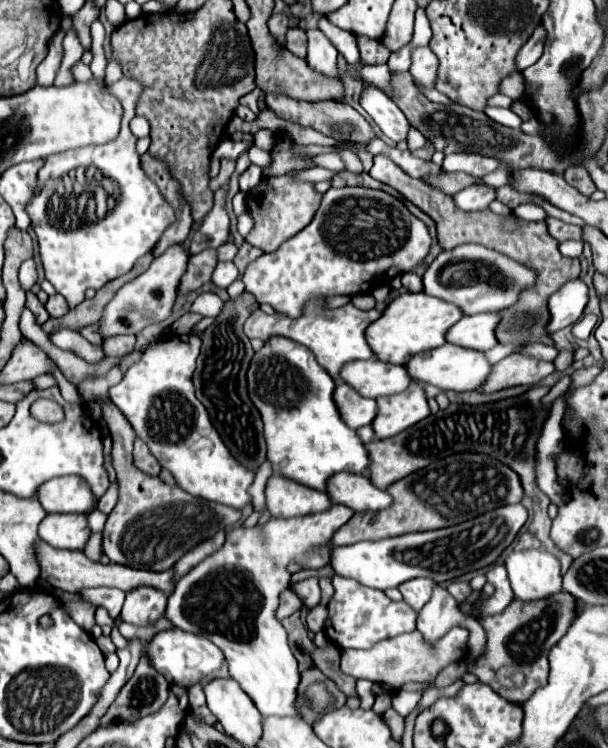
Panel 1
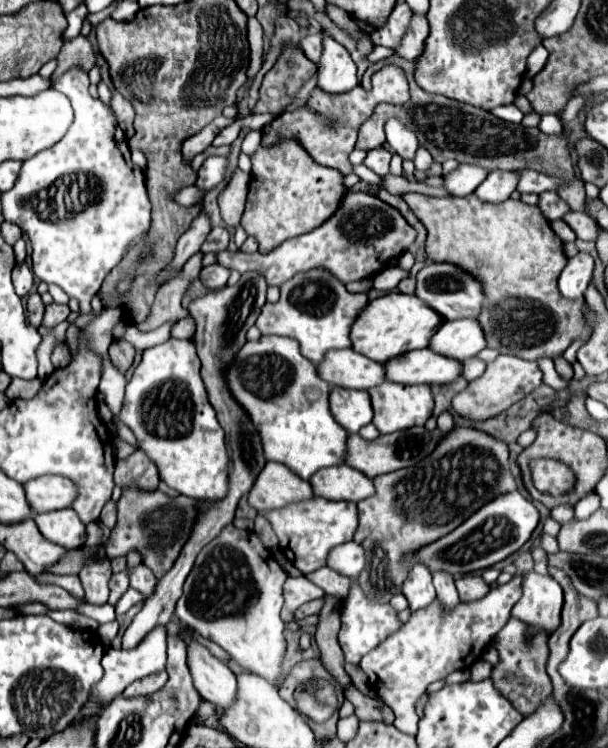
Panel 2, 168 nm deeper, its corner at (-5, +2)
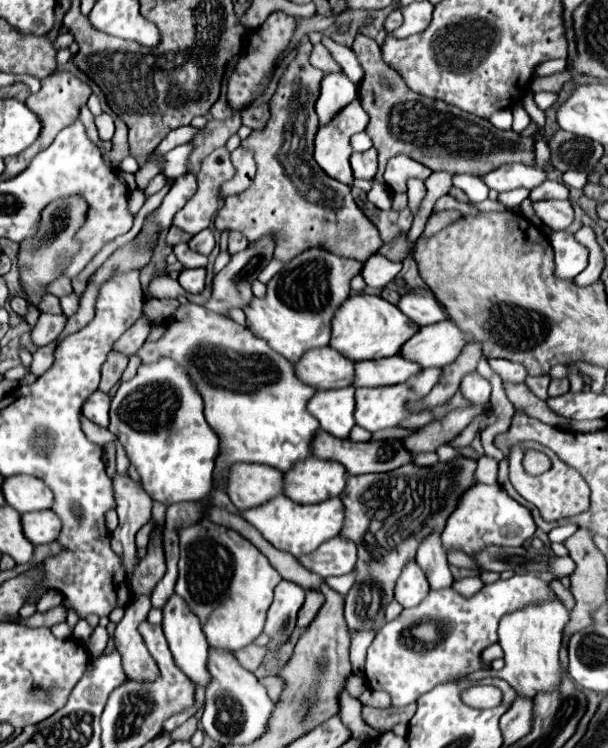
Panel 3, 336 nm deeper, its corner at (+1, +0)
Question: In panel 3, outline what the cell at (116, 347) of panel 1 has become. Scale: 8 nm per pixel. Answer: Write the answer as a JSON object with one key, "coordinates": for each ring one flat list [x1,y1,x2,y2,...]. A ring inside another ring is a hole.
{"coordinates":[[108,353,108,359,102,365,102,379,100,379,98,391,108,393,120,381,120,375,126,369,126,365,128,365,128,357,126,355]]}

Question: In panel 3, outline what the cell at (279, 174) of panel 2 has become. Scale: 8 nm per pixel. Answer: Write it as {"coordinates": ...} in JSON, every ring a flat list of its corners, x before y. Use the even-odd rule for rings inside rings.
{"coordinates":[[312,43,300,45,294,61,284,71,278,89,270,99,270,121,266,129,252,131,252,135,242,141,244,147,252,147,254,151,258,167,256,177,250,189,224,199,224,207,218,211,214,225,218,231,240,231,250,243,268,231,276,231,276,259,280,261,290,261,304,249,328,247,336,255,366,263,368,257,382,247,378,229,356,207,350,187,324,175,312,157,314,137,318,131,314,103,320,95,324,73,310,65,310,53],[286,141,292,141,292,147,296,147,296,153,292,153,296,161,290,161,288,155,286,163,280,163,278,157]]}

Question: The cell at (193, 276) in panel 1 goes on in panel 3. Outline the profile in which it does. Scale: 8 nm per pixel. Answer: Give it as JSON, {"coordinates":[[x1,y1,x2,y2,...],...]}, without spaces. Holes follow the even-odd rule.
{"coordinates":[[140,317,140,319,112,345,112,351,118,351,118,353,122,353,122,355,134,355,134,353,142,347,142,343,146,341,148,333,150,333,150,323,148,323,148,319]]}

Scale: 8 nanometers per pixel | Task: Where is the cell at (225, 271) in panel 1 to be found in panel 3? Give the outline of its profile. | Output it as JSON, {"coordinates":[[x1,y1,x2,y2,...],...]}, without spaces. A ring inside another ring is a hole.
{"coordinates":[[184,269,178,281,186,293,200,293,206,285,206,269]]}

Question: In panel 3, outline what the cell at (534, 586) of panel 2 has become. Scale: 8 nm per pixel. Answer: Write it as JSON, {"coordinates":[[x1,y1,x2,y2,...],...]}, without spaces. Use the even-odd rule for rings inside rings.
{"coordinates":[[560,599,536,607,526,607,524,611,516,611,502,617,498,629,498,637,500,637,498,643,504,649,504,663,506,663,504,669,475,671,463,679,479,681,486,677,502,677,524,699,534,699,538,693,554,691,562,679,558,651,562,641,562,629,566,623,568,623,568,611,560,603]]}

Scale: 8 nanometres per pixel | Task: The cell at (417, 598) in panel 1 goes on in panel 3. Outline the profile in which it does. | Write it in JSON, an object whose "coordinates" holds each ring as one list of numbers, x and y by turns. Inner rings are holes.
{"coordinates":[[408,561,394,587,394,599,402,607,416,607,428,595,428,579,416,561]]}

